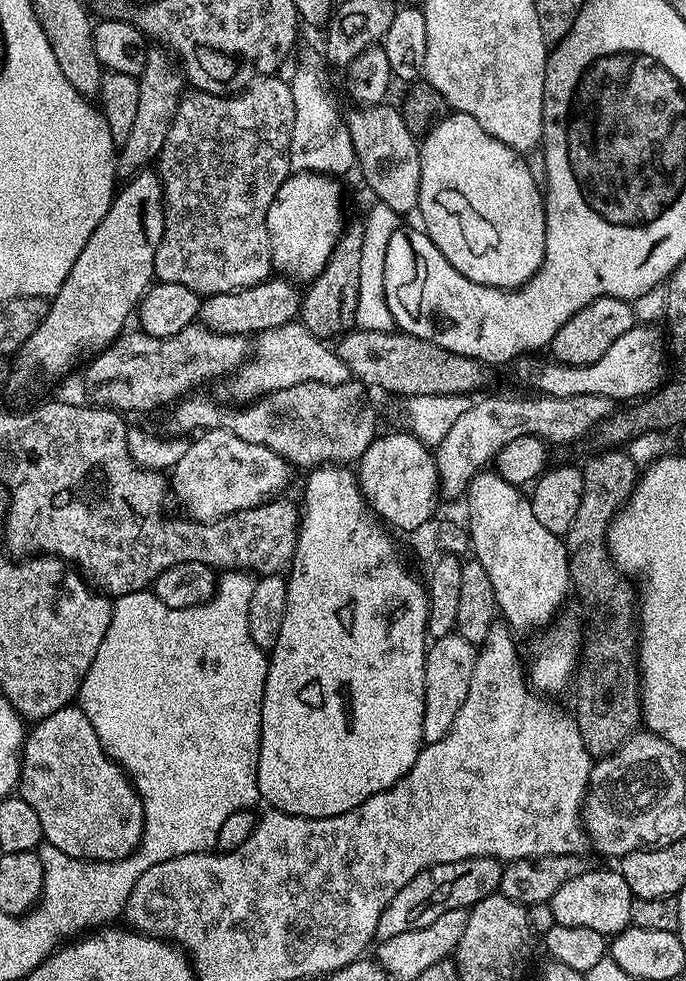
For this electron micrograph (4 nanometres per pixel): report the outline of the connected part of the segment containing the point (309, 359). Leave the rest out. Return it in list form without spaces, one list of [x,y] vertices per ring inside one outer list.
[[[293,322],[266,330],[255,337],[250,348],[250,355],[241,368],[227,377],[229,401],[251,402],[262,396],[270,396],[278,390],[286,390],[302,382],[326,382],[341,384],[350,378],[346,362],[325,341],[320,340],[306,326]]]

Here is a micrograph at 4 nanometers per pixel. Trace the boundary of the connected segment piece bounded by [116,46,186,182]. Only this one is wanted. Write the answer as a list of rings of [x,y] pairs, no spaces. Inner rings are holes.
[[[149,47],[146,67],[138,77],[140,93],[138,94],[138,111],[134,118],[134,127],[126,137],[126,142],[119,145],[116,157],[116,174],[121,181],[127,182],[139,172],[145,171],[148,164],[157,159],[168,137],[176,107],[181,96],[186,92],[186,77],[178,67],[177,61],[163,47]]]

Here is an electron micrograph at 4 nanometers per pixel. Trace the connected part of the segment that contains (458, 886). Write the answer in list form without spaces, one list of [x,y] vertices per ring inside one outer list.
[[[479,856],[422,870],[414,879],[406,882],[406,886],[402,886],[402,890],[390,898],[390,906],[382,910],[382,918],[378,918],[376,940],[383,942],[398,938],[398,934],[406,934],[410,930],[422,930],[422,926],[430,926],[430,922],[446,914],[446,910],[467,910],[473,904],[482,902],[482,898],[493,895],[499,889],[503,869],[501,861]]]

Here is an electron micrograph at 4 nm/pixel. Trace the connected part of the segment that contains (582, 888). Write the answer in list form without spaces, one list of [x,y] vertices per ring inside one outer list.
[[[593,867],[587,872],[578,874],[578,878],[570,878],[555,892],[550,902],[554,910],[557,924],[562,926],[586,926],[590,930],[598,930],[606,938],[613,938],[626,931],[632,924],[633,895],[630,886],[626,886],[626,878],[618,870],[612,872],[608,868]]]

